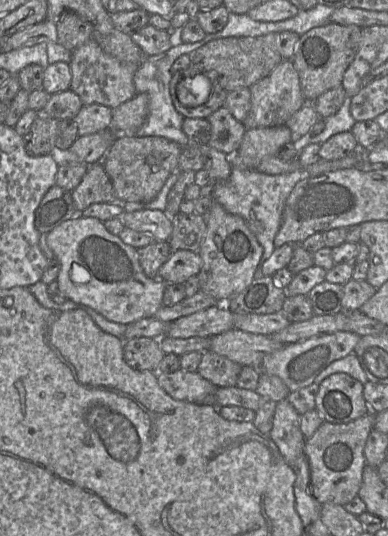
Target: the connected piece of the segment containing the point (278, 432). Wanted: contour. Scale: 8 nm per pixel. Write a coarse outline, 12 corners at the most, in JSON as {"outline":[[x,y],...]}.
{"outline":[[277,403],[269,433],[293,465],[304,454],[300,414]]}

